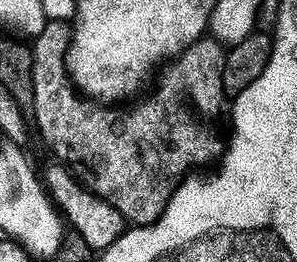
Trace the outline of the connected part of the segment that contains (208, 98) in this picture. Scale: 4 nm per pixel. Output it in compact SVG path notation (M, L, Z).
M50 21L40 34L33 36L30 85L34 119L44 138L62 139L58 143L59 160L65 161L71 168L78 167L79 176L103 175L106 178L104 198L121 213L123 220L134 225L152 224L162 215L162 210L183 179L195 169L202 169L205 163L222 158L224 131L222 135L218 122L222 119L222 106L228 103L226 90L222 87L223 44L213 37L198 39L165 68L167 71L163 73L155 95L139 98L139 103L131 111L118 112L118 109L103 110L101 106L91 105L80 98L66 70L66 49L70 45L71 34L71 28L65 22Z

